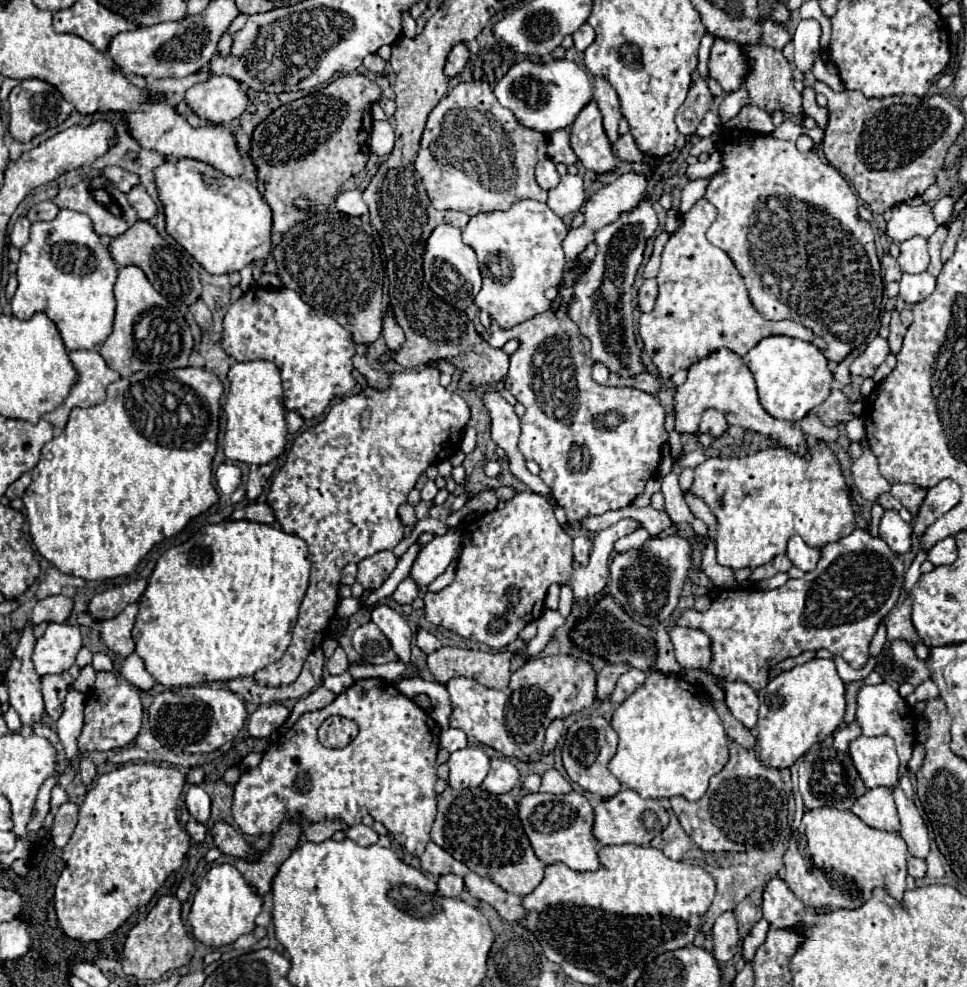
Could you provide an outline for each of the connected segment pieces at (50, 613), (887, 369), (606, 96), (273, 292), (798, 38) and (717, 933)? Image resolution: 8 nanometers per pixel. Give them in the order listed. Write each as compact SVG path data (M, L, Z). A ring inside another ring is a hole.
M55 595L55 597L45 597L35 603L31 621L33 625L39 625L41 621L51 621L51 623L65 623L67 617L71 615L73 609L73 599Z
M889 353L887 359L877 367L877 371L875 371L875 375L873 375L873 381L875 381L875 383L881 383L893 369L895 369L895 355Z
M595 77L595 83L593 83L593 99L599 103L599 109L601 109L601 115L603 115L603 127L605 127L605 133L609 137L609 141L617 141L619 133L617 133L617 123L621 119L621 111L619 111L619 97L615 93L615 89L603 79L603 77Z
M253 287L245 291L225 315L221 345L237 361L273 361L281 371L285 409L295 409L303 419L319 417L335 397L355 387L351 377L351 357L355 355L351 333L333 317L315 313L291 289Z
M813 19L801 21L797 25L797 31L793 35L793 45L795 45L795 67L801 73L807 73L819 55L819 35L821 27Z
M723 913L713 925L713 957L717 963L729 961L739 951L739 933L733 913Z

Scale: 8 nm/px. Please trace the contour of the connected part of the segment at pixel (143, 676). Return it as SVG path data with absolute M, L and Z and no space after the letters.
M131 653L131 655L127 655L127 657L123 659L123 663L121 663L121 667L119 667L119 673L121 673L131 685L135 685L135 687L141 689L141 691L149 691L149 689L153 687L153 683L155 683L155 679L147 673L147 669L145 669L145 665L143 665L143 659L141 659L137 653Z

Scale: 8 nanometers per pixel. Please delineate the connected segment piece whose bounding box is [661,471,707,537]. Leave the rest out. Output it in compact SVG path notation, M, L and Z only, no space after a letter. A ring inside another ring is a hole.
M671 471L669 475L663 477L663 485L661 485L661 493L665 497L665 511L669 513L669 517L673 521L685 521L693 527L693 531L699 535L699 537L707 537L707 525L703 521L697 521L693 517L693 513L689 511L685 499L683 499L683 491L679 487L679 481L677 481L677 473Z

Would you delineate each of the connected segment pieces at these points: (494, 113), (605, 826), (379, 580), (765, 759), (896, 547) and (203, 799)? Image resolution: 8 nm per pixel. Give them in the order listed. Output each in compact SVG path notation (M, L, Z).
M469 81L459 83L431 111L415 167L435 209L455 209L467 215L475 215L479 211L507 211L513 203L523 199L547 201L547 191L537 185L533 175L535 165L543 159L547 159L547 137L539 131L519 125L515 121L515 115L499 105L489 83Z
M621 789L617 795L609 799L601 799L593 803L593 839L597 847L605 845L649 845L653 837L657 837L669 823L669 815L663 807L659 807L653 799L643 799L639 793L631 789Z
M379 551L379 553L359 561L357 581L365 589L379 589L383 585L383 581L391 575L395 565L397 565L397 557L393 555L393 551Z
M811 659L805 665L779 673L757 695L761 703L757 721L759 759L767 767L791 767L809 747L827 739L843 723L845 683L831 659Z
M885 511L879 523L879 537L883 537L895 553L907 553L911 549L911 525L905 523L897 511Z
M191 785L189 787L189 791L185 795L185 805L187 805L187 809L189 809L193 819L197 819L199 823L207 823L209 821L211 799L199 785Z

